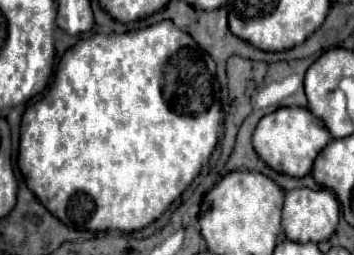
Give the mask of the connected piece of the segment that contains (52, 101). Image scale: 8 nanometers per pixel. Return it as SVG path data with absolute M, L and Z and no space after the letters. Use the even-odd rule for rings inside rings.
M160 21L160 23L156 23L156 25L150 25L150 27L146 27L146 29L140 29L140 31L128 31L128 33L122 33L122 35L116 35L116 33L110 33L110 35L104 35L104 33L94 33L92 37L88 37L88 39L80 39L74 47L70 47L66 53L64 53L64 57L60 59L60 65L58 65L58 71L56 71L56 75L54 75L54 81L52 81L52 85L50 85L50 89L48 89L48 93L40 99L40 103L34 103L32 107L28 107L28 111L24 113L24 117L22 117L22 131L20 131L20 155L18 155L18 167L20 167L20 171L22 171L22 175L24 175L24 179L26 179L26 185L30 187L30 191L40 199L40 203L52 213L52 215L56 215L64 225L68 225L68 227L74 227L74 229L86 229L86 231L108 231L108 229L118 229L118 231L138 231L138 229L144 229L146 225L150 225L152 221L156 221L168 207L170 207L170 203L174 201L174 199L178 199L180 197L180 193L194 181L194 177L200 173L200 169L202 169L202 163L204 161L208 161L208 157L210 157L210 153L214 151L214 147L216 147L216 143L218 143L218 132L220 129L220 103L215 101L212 104L212 73L208 71L208 67L206 67L206 63L204 63L204 59L202 59L202 53L200 51L196 51L197 44L195 41L189 36L189 34L180 31L172 21ZM168 61L168 65L166 65L166 81L164 81L164 97L162 97L162 67L164 67L164 63Z

